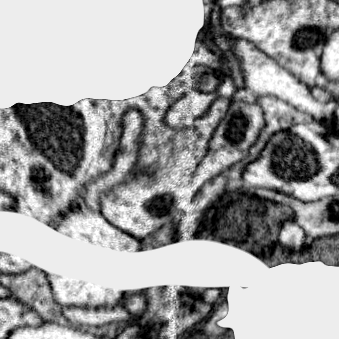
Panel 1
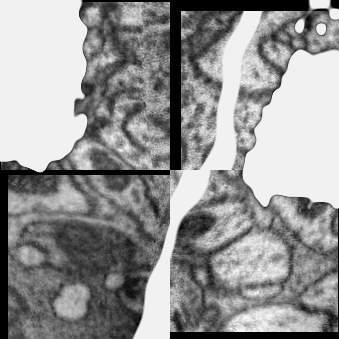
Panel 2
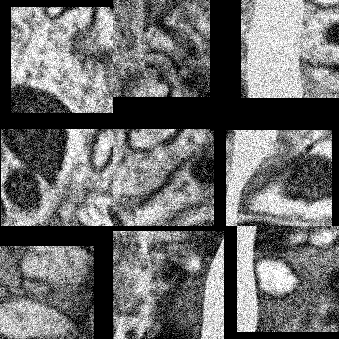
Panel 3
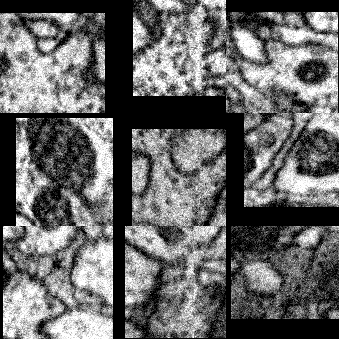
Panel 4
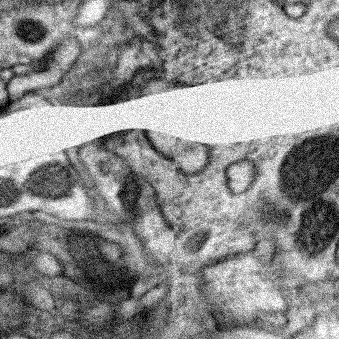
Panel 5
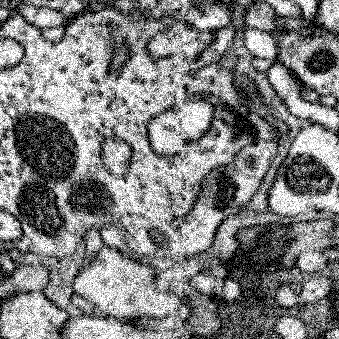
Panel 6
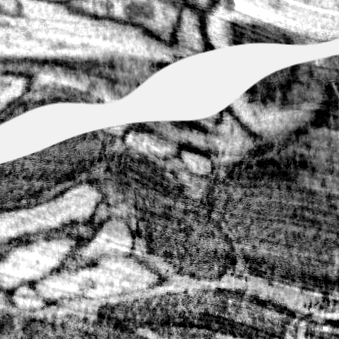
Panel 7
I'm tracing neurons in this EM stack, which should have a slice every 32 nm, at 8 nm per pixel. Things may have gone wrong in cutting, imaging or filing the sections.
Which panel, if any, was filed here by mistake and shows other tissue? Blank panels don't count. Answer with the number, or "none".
7

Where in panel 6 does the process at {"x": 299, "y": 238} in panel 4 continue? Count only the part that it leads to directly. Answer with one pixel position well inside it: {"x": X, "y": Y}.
{"x": 308, "y": 262}

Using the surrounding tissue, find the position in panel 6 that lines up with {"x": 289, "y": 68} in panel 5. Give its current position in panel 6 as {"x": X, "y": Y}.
{"x": 58, "y": 95}

